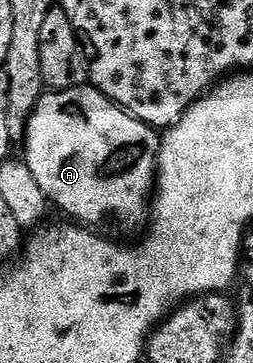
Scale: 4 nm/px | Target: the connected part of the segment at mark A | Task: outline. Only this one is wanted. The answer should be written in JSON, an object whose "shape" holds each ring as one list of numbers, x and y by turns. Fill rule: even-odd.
{"shape":[[93,86,63,92,50,90,42,95,26,123,24,162,32,170,40,190,44,190,47,201,66,215,63,217,91,230,119,228,122,232,134,232,148,220,158,174,159,143,160,136,155,129,119,108]]}

